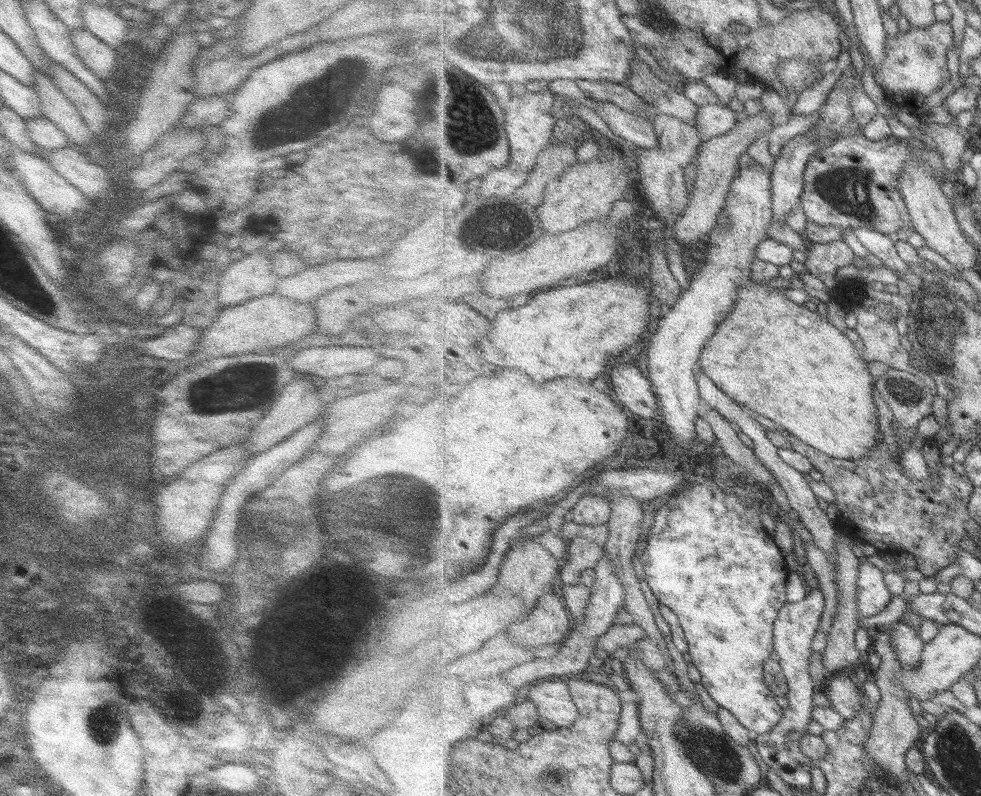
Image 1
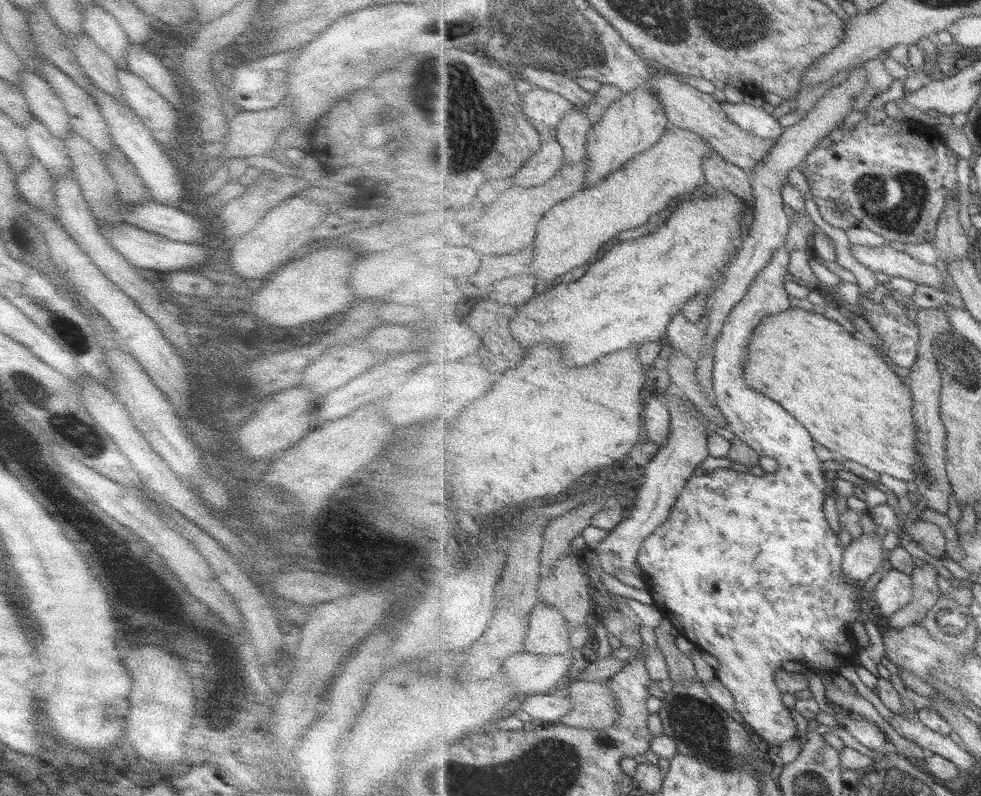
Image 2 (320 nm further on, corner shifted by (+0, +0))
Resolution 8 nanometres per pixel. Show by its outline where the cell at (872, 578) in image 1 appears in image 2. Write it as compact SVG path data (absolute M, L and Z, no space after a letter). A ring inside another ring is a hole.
M895 570L884 572L874 590L873 605L883 617L893 616L913 600L914 580L911 575Z

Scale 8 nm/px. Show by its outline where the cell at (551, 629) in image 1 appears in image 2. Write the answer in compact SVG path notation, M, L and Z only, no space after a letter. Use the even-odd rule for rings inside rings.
M565 554L551 569L550 573L542 573L540 582L540 602L559 610L564 614L570 628L577 625L588 624L589 612L591 612L591 594L589 594L589 576L585 574L583 566L579 564L579 554Z

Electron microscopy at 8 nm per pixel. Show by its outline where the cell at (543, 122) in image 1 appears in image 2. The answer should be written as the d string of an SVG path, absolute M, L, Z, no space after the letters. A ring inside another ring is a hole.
M537 86L522 95L523 114L532 121L546 139L558 127L558 122L571 112L574 104L562 94L557 94Z

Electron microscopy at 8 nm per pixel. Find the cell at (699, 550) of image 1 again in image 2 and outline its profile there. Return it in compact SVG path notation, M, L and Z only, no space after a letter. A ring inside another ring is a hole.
M791 212L791 216L792 227L790 228L787 242L781 248L775 250L776 253L774 254L772 265L765 267L765 270L759 273L758 278L751 285L746 298L735 306L726 323L723 325L722 336L718 338L718 343L715 347L714 366L716 404L724 414L728 422L728 427L737 438L740 438L749 447L753 448L759 454L759 457L774 459L779 464L779 470L773 473L762 473L760 476L754 476L750 472L735 472L727 468L717 468L717 470L709 472L709 475L693 476L687 482L682 495L679 496L679 501L675 503L674 510L672 510L667 523L663 524L663 527L657 529L650 538L646 539L638 556L638 564L643 572L646 573L647 591L651 595L654 604L659 610L663 611L666 618L675 625L675 628L678 628L691 642L694 642L699 648L702 648L718 660L719 668L715 670L715 677L733 693L733 696L736 698L737 708L743 715L745 724L749 727L757 741L762 745L778 747L787 742L787 740L794 739L797 734L797 723L792 716L791 709L787 708L783 704L783 700L781 700L782 692L775 682L775 673L782 670L783 664L787 660L794 660L804 665L815 666L819 670L825 670L825 672L828 672L836 680L836 675L839 674L838 672L843 666L852 665L855 667L861 665L858 658L859 650L862 647L855 639L851 631L851 626L857 621L862 621L863 618L863 615L859 612L859 592L862 583L850 581L846 577L846 572L842 565L846 546L839 540L839 536L831 530L831 524L829 524L829 520L827 520L827 516L823 512L825 510L825 500L831 494L831 492L825 492L827 485L830 485L830 481L825 478L825 472L827 472L825 464L817 456L817 450L815 450L816 440L810 433L810 430L804 424L801 424L782 404L779 404L779 401L773 400L771 397L760 393L757 389L751 388L746 381L746 364L748 363L748 358L750 358L750 344L752 338L754 338L756 328L768 316L781 314L792 308L789 293L786 289L787 280L785 280L788 274L789 252L794 248L807 253L810 250L808 238L811 233L814 233L814 224L809 216L803 216L802 214L798 214L798 212Z

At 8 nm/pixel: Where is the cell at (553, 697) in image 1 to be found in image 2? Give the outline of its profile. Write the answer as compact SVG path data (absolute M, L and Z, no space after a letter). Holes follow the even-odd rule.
M587 680L568 682L574 707L561 718L561 723L581 730L603 731L617 722L618 700L611 687Z

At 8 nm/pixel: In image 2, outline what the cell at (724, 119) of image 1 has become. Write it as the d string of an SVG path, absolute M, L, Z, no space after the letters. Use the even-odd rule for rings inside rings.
M722 102L722 105L723 112L729 116L729 120L733 120L739 128L743 128L746 132L775 140L783 135L783 127L779 124L779 120L773 118L771 114L767 114L762 106L729 102Z

